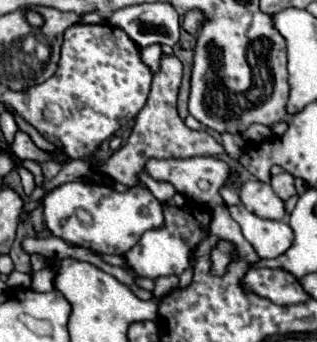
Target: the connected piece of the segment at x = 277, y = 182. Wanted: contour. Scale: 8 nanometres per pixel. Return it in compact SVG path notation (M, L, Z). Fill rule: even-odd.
M283 172L283 174L277 174L277 176L271 176L271 188L275 190L275 194L281 198L281 200L287 200L295 194L295 186L293 186L293 176L289 172Z

